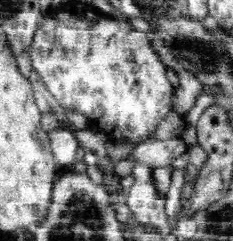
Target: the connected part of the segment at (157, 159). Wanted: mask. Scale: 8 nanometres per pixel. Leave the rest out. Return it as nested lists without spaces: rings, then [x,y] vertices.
[[[182,138],[153,139],[134,147],[125,159],[131,160],[133,156],[133,160],[155,170],[160,166],[170,165],[175,158],[181,158],[181,154],[187,152],[187,148],[189,144]]]

